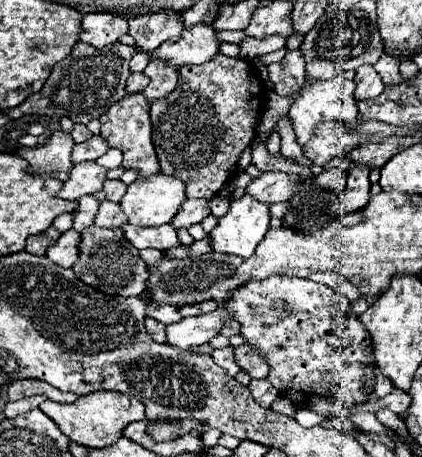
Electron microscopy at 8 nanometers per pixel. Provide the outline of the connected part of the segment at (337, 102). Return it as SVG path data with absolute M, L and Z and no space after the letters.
M336 75L334 79L328 79L328 81L320 81L320 79L306 81L306 85L300 89L298 99L290 107L290 119L292 119L294 133L298 137L298 145L304 145L310 141L318 121L334 119L334 121L344 121L348 127L354 127L358 123L358 119L356 119L358 107L356 107L356 99L354 99L354 87L356 87L356 83L352 79L346 79L344 75Z

